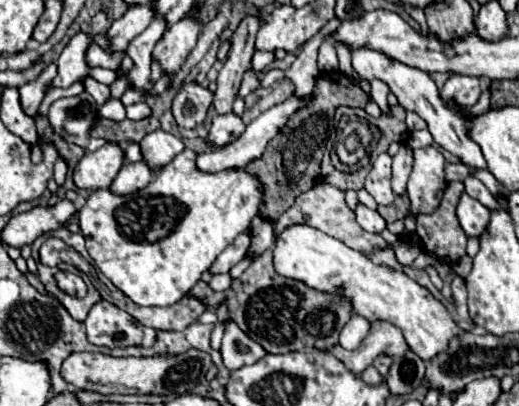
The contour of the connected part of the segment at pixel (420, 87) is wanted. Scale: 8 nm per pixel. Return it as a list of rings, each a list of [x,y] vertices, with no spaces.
[[[357,49],[351,51],[351,67],[365,79],[381,79],[389,85],[389,89],[397,95],[401,107],[405,107],[407,111],[415,111],[419,117],[423,117],[429,125],[429,133],[433,135],[433,141],[447,149],[449,153],[453,153],[455,157],[459,157],[467,167],[477,167],[477,169],[487,169],[485,157],[481,155],[481,149],[477,147],[477,143],[473,143],[473,139],[469,139],[469,127],[465,127],[465,119],[461,119],[459,115],[455,115],[453,111],[449,111],[445,107],[445,103],[439,97],[439,89],[435,85],[435,81],[421,69],[417,67],[409,67],[403,65],[399,61],[389,59],[383,53],[371,51],[371,49]]]

